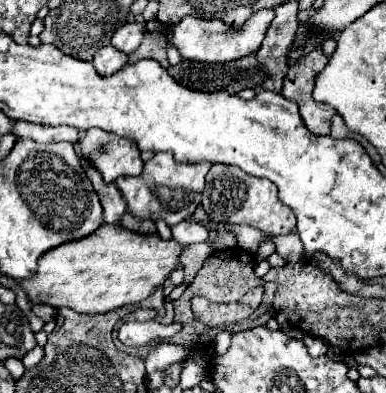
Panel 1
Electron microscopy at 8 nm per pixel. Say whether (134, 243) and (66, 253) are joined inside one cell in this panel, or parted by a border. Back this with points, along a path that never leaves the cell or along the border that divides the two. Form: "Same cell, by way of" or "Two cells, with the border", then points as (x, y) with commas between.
Same cell, by way of (100, 248)

